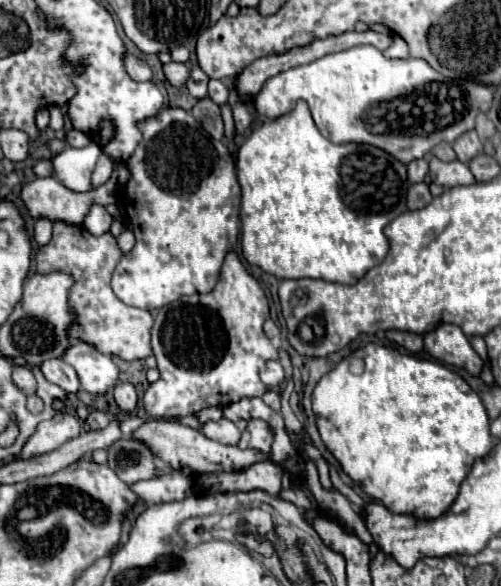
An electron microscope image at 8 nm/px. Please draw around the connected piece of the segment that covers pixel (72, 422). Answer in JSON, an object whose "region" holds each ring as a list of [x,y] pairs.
{"region":[[[60,413],[50,421],[42,421],[36,429],[36,433],[26,441],[22,449],[22,459],[30,459],[36,455],[44,455],[48,451],[58,449],[68,439],[78,437],[82,431],[82,423],[72,413]]]}

